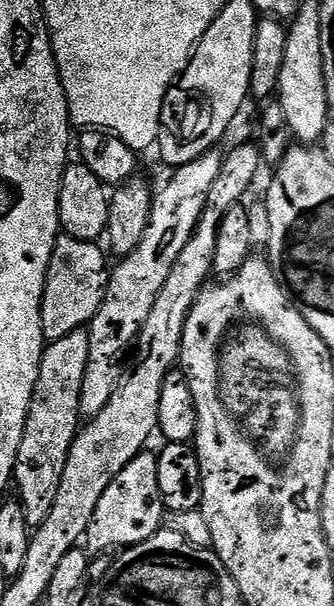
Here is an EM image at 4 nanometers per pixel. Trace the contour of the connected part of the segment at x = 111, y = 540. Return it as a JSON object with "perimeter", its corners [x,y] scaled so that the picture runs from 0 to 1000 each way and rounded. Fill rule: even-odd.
{"perimeter":[[[464,746],[413,749],[302,817],[290,845],[254,883],[254,901],[275,916],[356,911],[446,891],[494,861],[494,837],[482,818],[482,799],[470,799],[476,751]],[[368,901],[368,903],[365,903]]]}

